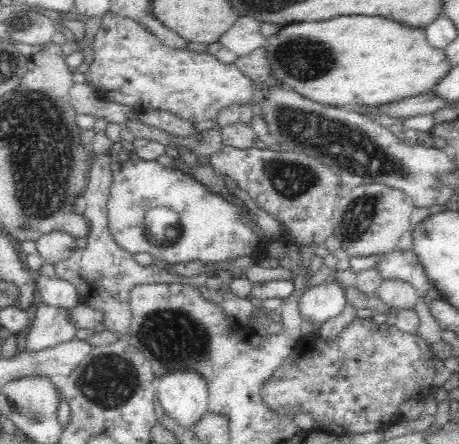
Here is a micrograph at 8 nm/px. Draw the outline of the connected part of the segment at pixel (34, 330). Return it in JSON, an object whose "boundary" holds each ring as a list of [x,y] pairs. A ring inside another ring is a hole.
{"boundary":[[[40,301],[33,307],[36,318],[22,335],[22,349],[40,351],[75,338],[77,326],[71,323],[71,309],[49,307]]]}

